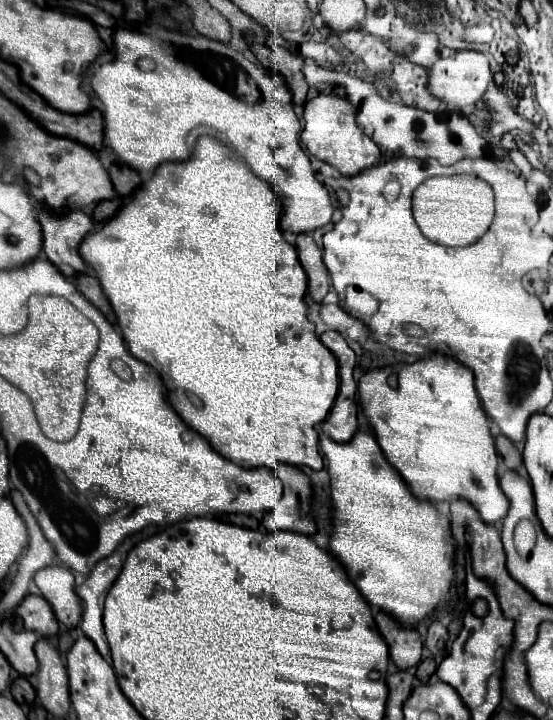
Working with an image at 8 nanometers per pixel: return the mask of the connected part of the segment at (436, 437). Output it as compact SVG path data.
M430 354L414 364L396 364L392 368L372 370L362 376L358 390L364 414L374 428L386 460L402 474L402 480L410 486L414 496L426 498L434 504L446 498L468 500L486 524L506 516L508 500L498 486L498 454L490 432L492 422L486 420L474 388L474 376L466 366L460 366L460 362L450 360L444 354Z

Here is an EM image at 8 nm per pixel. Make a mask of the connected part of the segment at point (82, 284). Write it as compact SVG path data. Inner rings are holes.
M82 274L82 276L78 276L78 280L76 280L76 286L78 286L78 290L106 316L106 320L110 320L110 324L112 326L116 326L116 316L114 316L114 310L112 310L112 306L110 306L110 302L108 302L108 298L104 296L104 292L102 292L102 286L100 286L100 282L94 278L94 276L88 276L88 274Z

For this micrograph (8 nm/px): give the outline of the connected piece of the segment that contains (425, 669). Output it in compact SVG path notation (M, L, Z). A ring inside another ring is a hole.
M428 656L426 660L422 660L422 662L418 664L418 670L416 670L416 678L418 678L422 684L426 684L434 672L436 672L436 664L434 664L434 658L432 658L432 656Z

